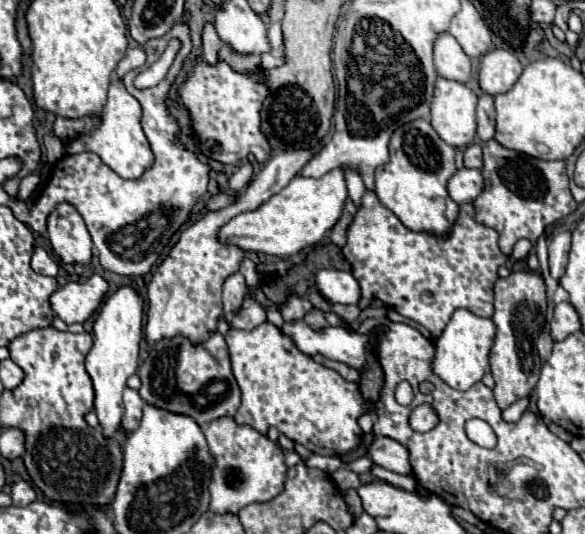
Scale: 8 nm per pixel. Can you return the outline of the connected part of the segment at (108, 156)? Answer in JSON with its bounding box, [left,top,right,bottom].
[66,78,154,180]

